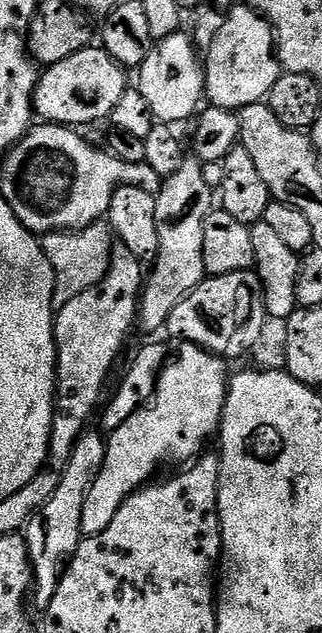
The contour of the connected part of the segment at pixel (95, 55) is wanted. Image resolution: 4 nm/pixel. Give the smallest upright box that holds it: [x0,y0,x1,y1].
[33,46,127,129]

